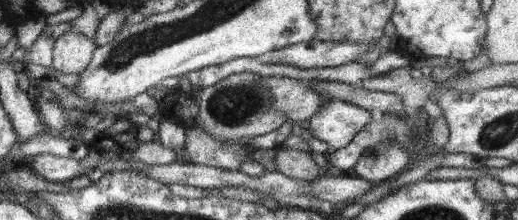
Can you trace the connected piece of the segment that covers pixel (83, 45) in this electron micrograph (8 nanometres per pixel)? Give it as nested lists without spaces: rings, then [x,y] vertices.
[[[65,31],[54,42],[52,67],[62,73],[80,73],[88,67],[96,48],[95,41],[89,37]]]

